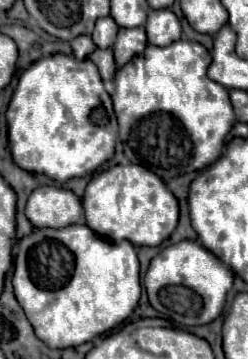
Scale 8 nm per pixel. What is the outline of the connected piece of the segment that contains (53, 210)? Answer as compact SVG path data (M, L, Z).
M43 185L43 187L37 187L29 195L25 215L33 223L33 227L67 227L69 223L81 223L83 221L83 207L81 207L81 199L71 189L63 189L63 187L55 187L55 185Z

